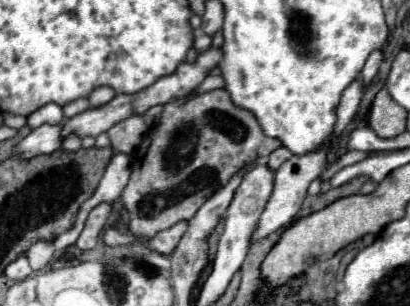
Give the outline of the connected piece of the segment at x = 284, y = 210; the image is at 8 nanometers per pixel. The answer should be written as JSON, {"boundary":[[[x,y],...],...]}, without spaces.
{"boundary":[[[323,144],[321,148],[317,150],[311,150],[307,154],[301,154],[301,156],[291,156],[287,162],[281,164],[281,168],[275,172],[275,188],[273,188],[273,194],[265,206],[265,212],[259,220],[259,226],[253,234],[253,240],[259,240],[259,238],[265,238],[269,236],[271,232],[287,226],[293,222],[293,218],[297,216],[303,200],[305,200],[305,194],[307,194],[307,188],[309,184],[325,170],[327,166],[327,154],[329,154],[329,146],[331,144]]]}

